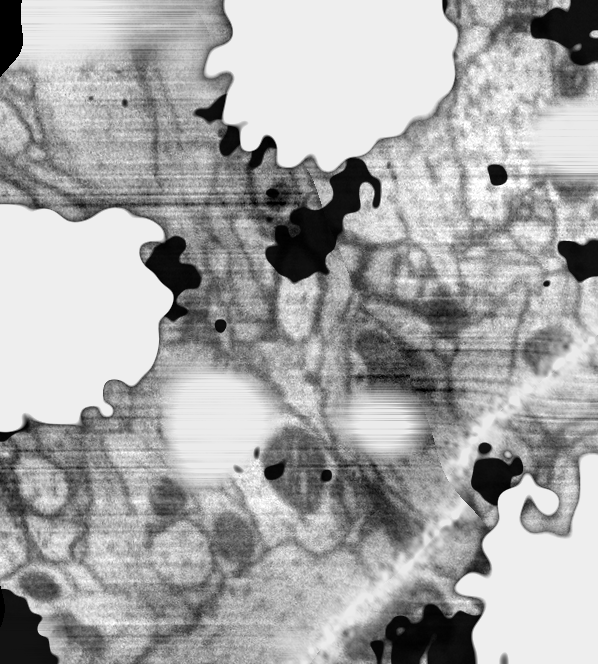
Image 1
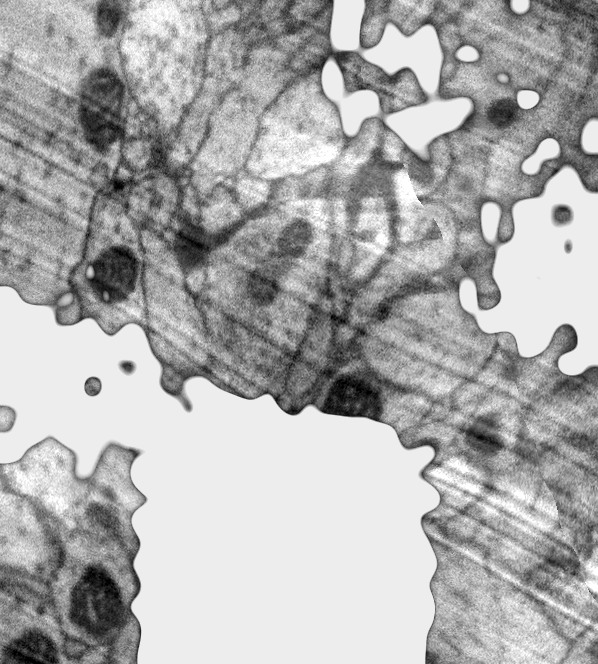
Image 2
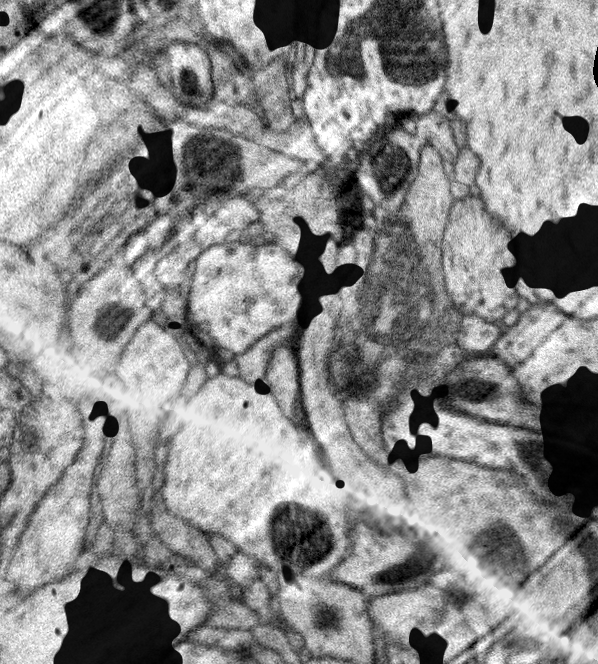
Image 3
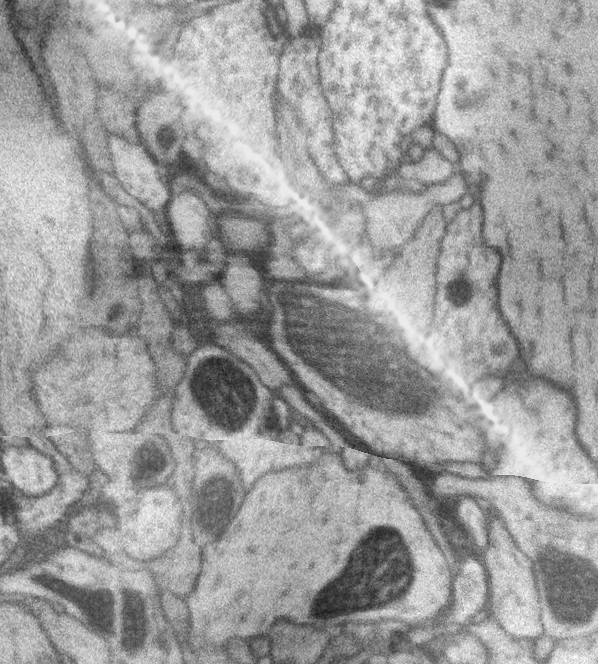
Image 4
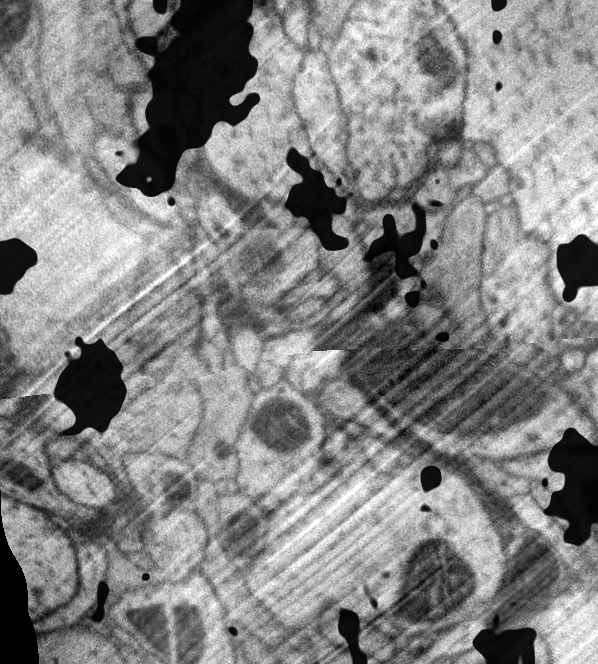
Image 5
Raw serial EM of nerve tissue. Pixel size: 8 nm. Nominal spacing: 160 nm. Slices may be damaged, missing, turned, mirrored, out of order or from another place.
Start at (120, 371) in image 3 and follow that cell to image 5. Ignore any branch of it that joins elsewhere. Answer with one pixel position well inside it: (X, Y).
(280, 447)

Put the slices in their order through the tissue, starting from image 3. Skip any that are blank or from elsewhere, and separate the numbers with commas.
3, 5, 4, 1, 2

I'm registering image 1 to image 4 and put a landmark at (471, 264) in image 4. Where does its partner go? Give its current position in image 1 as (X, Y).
(565, 333)

